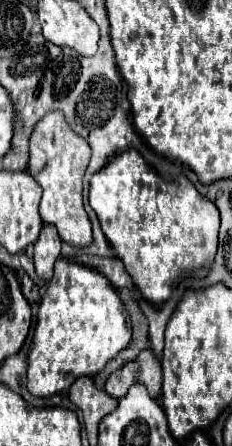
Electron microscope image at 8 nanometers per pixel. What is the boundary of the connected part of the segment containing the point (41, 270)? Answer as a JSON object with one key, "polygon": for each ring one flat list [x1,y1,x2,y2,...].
{"polygon":[[43,225,39,239,35,241,35,249,33,249,33,265,35,265,35,273,49,281,53,277,53,263,61,253,61,237,57,233,55,227,51,225]]}

